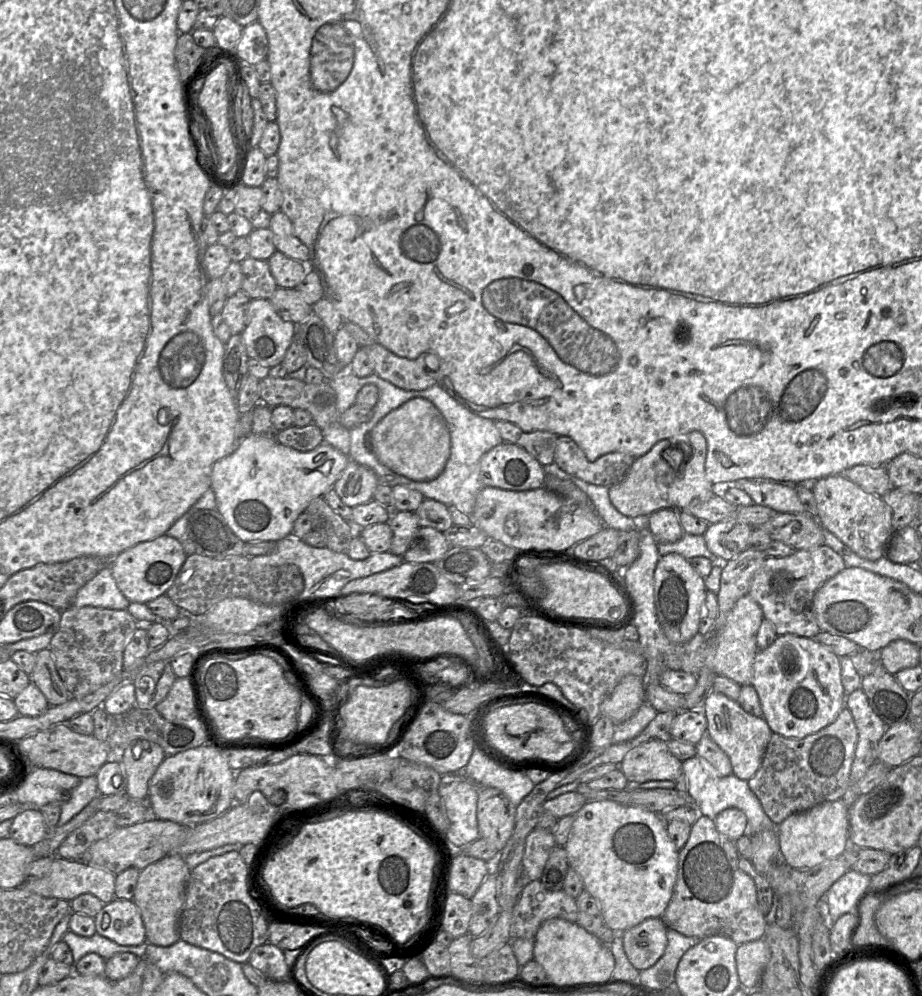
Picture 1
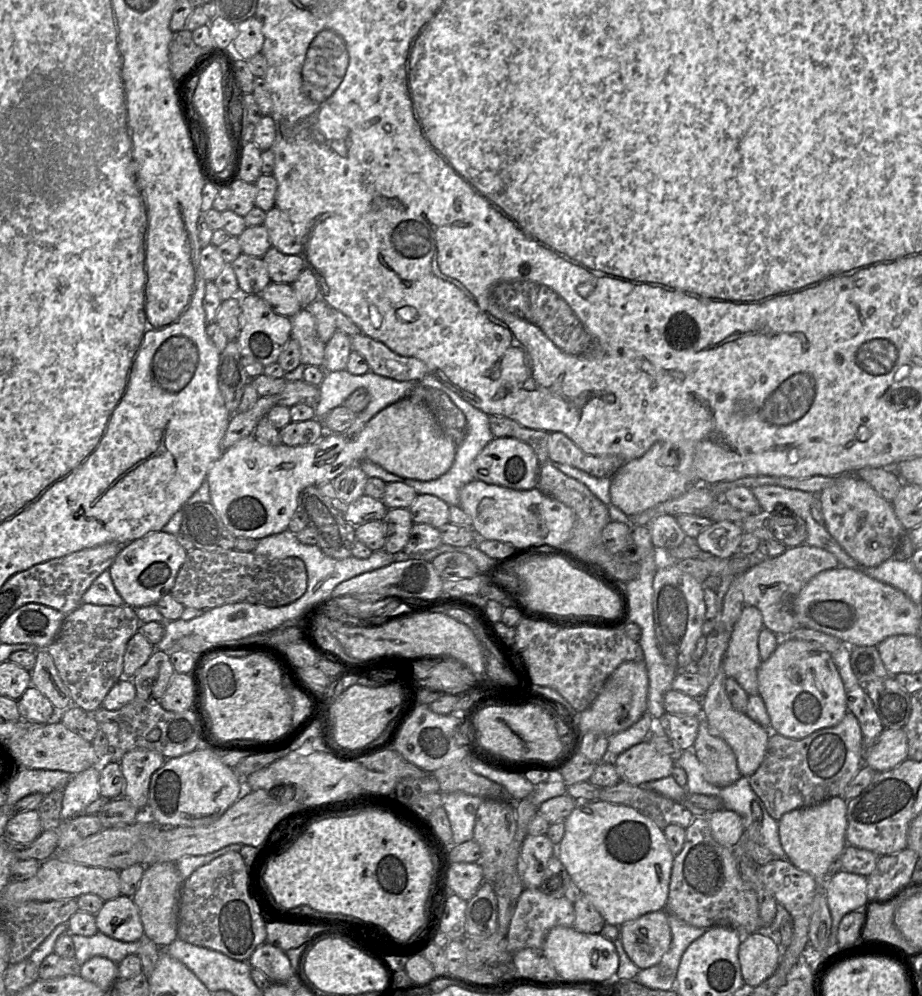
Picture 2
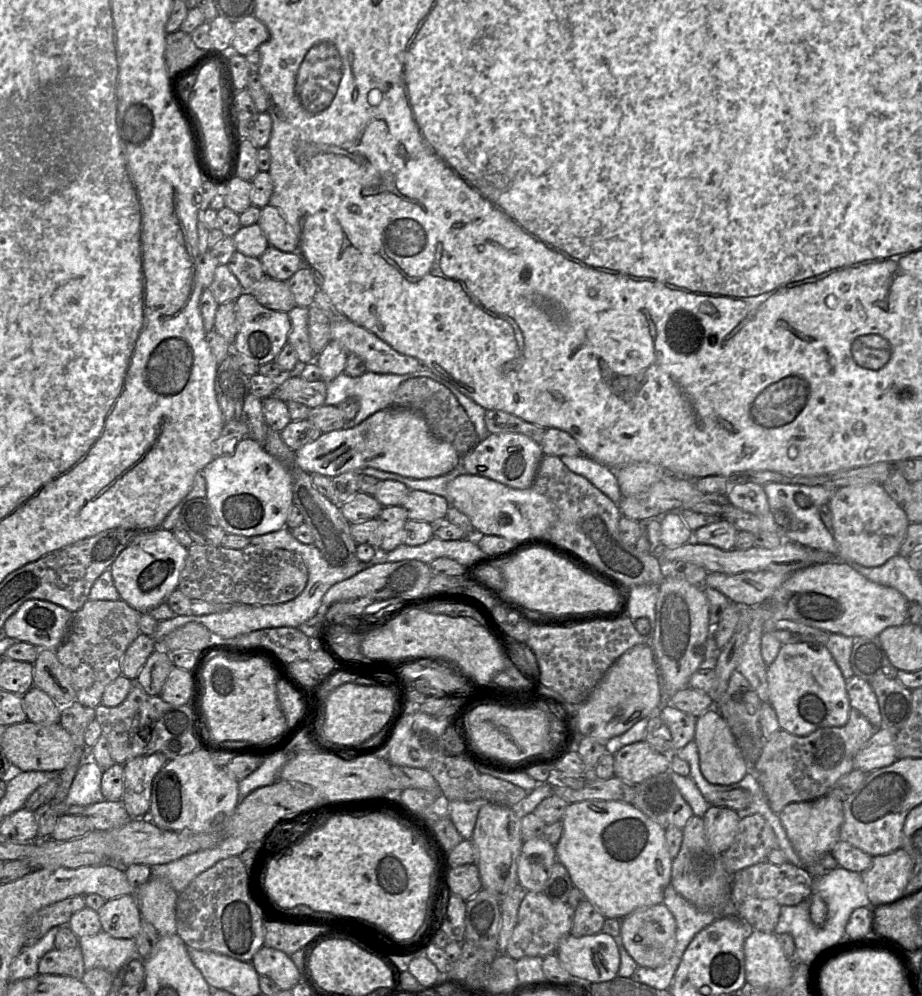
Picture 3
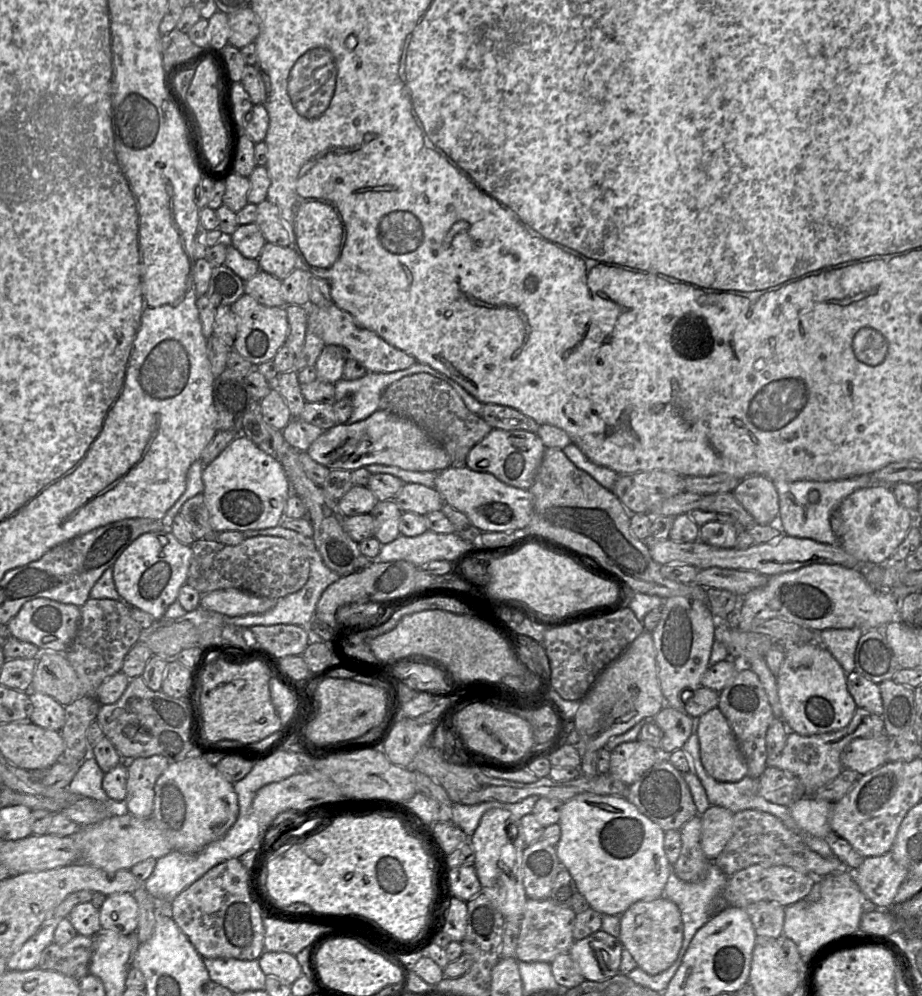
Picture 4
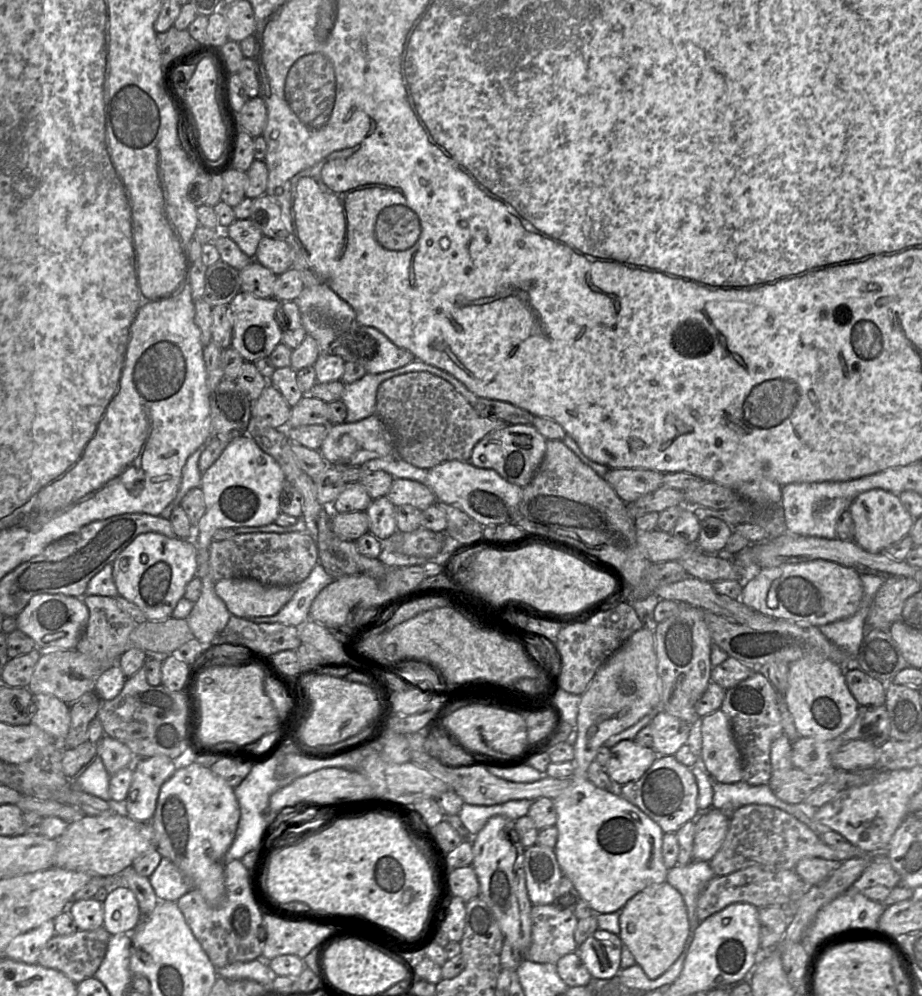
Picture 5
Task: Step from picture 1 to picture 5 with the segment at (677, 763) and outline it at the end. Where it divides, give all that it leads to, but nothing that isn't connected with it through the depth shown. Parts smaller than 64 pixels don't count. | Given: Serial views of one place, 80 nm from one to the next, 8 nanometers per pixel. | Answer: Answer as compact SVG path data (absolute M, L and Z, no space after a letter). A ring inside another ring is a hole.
M622 740L610 748L605 772L616 786L638 780L654 763L658 754L654 749Z

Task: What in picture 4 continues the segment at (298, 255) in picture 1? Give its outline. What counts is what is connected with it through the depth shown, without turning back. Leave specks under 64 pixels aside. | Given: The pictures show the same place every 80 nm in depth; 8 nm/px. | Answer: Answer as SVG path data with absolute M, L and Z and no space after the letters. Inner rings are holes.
M269 200L257 204L255 224L261 230L265 241L281 246L293 246L289 228L277 205Z

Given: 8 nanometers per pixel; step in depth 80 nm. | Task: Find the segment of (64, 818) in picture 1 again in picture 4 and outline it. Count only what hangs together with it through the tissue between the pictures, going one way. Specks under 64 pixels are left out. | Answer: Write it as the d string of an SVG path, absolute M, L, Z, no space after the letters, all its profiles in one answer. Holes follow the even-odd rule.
M88 755L81 763L68 790L73 794L82 795L103 804L110 804L110 799L102 787L104 775L95 758Z

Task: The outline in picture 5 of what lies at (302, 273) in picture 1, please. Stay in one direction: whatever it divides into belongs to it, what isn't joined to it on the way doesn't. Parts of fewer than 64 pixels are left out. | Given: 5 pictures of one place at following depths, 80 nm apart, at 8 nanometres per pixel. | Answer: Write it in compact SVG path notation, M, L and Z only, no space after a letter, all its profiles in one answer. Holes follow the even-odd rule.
M262 236L254 259L276 276L281 275L293 265L292 243Z

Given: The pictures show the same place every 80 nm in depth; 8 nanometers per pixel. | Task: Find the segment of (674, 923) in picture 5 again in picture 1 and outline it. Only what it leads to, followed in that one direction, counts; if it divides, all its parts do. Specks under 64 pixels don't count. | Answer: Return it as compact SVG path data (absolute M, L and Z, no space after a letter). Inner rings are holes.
M647 918L623 932L623 947L630 963L639 971L653 966L667 946L667 927L662 919Z

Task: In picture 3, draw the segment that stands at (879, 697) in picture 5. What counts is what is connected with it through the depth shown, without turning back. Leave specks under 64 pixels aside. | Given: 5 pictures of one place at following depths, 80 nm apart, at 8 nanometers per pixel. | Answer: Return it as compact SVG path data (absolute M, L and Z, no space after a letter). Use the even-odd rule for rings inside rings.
M853 675L846 680L846 690L851 708L863 714L875 729L881 728L879 704L871 684Z

